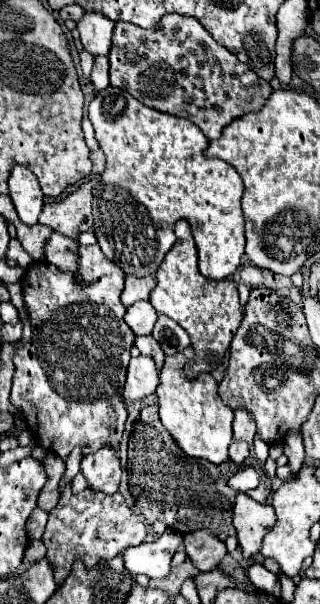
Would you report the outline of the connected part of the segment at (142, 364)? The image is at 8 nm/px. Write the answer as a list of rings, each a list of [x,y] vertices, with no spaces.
[[[136,357],[130,359],[128,365],[128,377],[124,385],[124,399],[126,401],[136,401],[150,397],[156,393],[156,387],[160,385],[160,371],[156,369],[156,363],[152,357]]]

